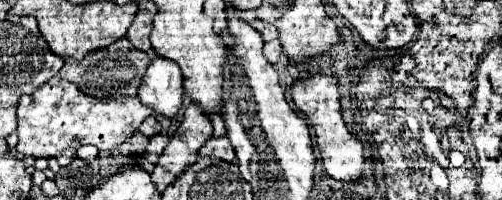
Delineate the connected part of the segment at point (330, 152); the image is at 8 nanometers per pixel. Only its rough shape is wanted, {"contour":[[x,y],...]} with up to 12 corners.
{"contour":[[307,75],[291,87],[315,129],[325,173],[363,177],[363,145],[341,117],[337,79]]}

